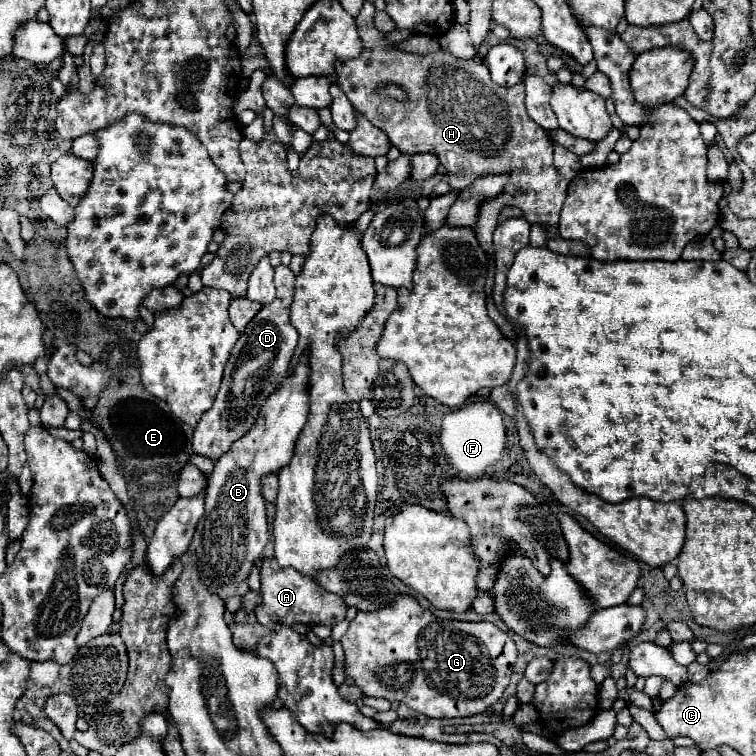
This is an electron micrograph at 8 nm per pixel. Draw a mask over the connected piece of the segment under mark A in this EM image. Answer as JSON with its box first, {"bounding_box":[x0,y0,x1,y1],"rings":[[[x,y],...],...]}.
{"bounding_box":[256,558,346,628],"rings":[[[262,558],[260,566],[260,604],[256,606],[256,618],[266,628],[276,628],[276,624],[324,624],[334,626],[346,618],[346,602],[328,590],[324,590],[320,584],[316,584],[314,578],[304,576],[296,572],[294,568],[280,568],[276,558]]]}

